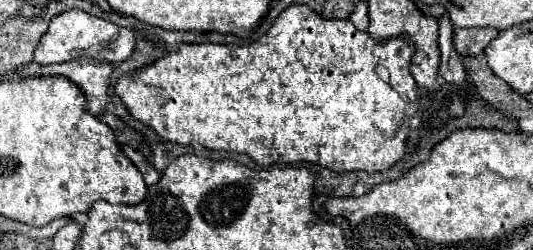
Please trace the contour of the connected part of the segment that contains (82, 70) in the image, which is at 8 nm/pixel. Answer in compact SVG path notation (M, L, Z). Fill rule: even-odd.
M92 58L84 60L72 60L64 64L52 64L52 66L40 66L36 62L26 64L18 74L20 76L66 76L74 84L78 84L88 100L88 110L94 116L102 116L106 108L112 104L112 98L108 96L108 84L110 74L114 72L114 64L102 64Z

